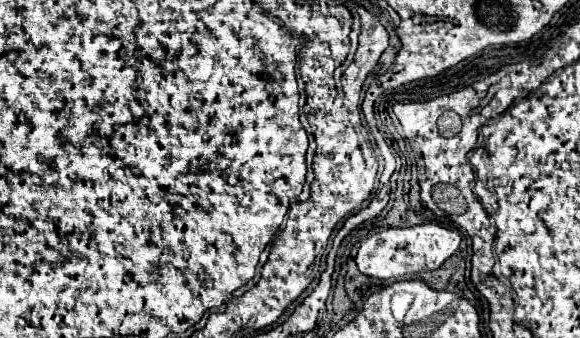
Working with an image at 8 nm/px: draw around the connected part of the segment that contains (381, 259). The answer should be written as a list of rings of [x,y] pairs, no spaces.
[[[419,224],[413,228],[387,228],[367,238],[357,252],[357,266],[371,278],[407,278],[439,268],[461,244],[461,236],[439,224]]]

